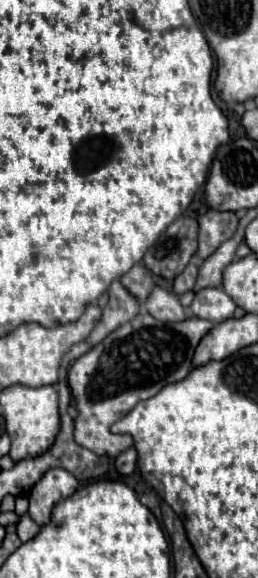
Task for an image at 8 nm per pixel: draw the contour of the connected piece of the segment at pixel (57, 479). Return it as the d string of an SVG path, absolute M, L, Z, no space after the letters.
M52 467L48 469L40 481L32 487L30 491L30 509L28 509L28 515L42 527L50 521L50 511L52 507L66 499L68 495L72 495L78 487L78 479L62 469L62 467Z

